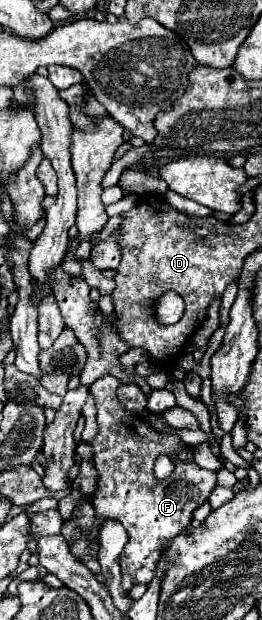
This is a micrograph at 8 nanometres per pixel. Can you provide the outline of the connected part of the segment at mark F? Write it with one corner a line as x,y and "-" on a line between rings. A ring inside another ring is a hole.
105,375
101,379
97,379
91,385
91,393
95,395
95,403
97,403
97,435
89,441
91,451
93,451
93,465
99,473
97,477
97,487
93,493
93,507
95,507
95,519
117,519
127,535
129,541
125,545
125,549
121,551
121,575
123,575
123,587
129,593
133,585
149,585
153,575
155,575
155,567
161,555
161,547
165,547
165,543
173,537
177,537
193,519
193,511
207,501
209,493
215,489
217,485
217,475
215,471
207,471
201,469
197,463
183,463
177,459
177,451
183,445
183,441
177,435
167,435
167,433
157,433
155,429
149,427
149,423
145,423
141,417
131,415
129,411
125,411
119,405
119,399
115,395
115,389
121,385
121,381
117,377
-
159,455
167,455
173,459
175,463
175,471
167,477
167,479
157,479
153,475
153,463

